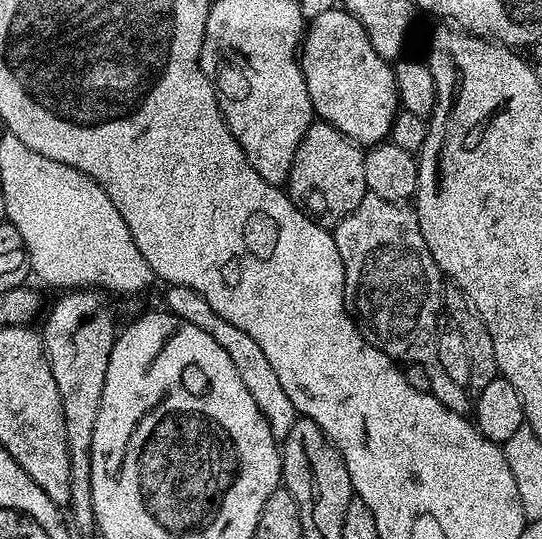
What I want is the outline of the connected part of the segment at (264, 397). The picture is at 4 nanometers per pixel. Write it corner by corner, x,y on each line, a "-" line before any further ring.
173,284
166,291
166,311
179,316
185,322
193,322
193,326
201,326
205,334
211,335
225,349
225,354
229,354
237,374
241,374
241,382
245,382
249,394
253,394
253,402
257,402
261,414
265,414
265,422
269,422
272,434
277,438
287,436
297,419
297,413
293,402
289,402
289,394
285,394
285,386
281,386
277,373
273,371
269,358
265,358
261,346
257,346
257,342
253,342
253,338
249,338
245,330
237,330
233,322
225,322
225,318
221,318
221,314
217,314
217,310
213,310
213,306
209,306
209,302
205,302
205,298
197,294
197,290
189,290
189,286

